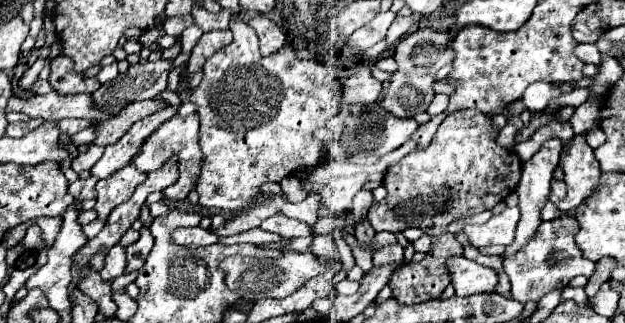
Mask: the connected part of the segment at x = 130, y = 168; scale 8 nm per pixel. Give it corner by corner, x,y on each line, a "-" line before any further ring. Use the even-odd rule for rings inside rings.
127,164
125,168
117,170
113,176
99,180
97,184
97,204
95,210
99,212
101,220
107,220
107,216
111,214
111,210
115,206
119,206
121,202
129,200
129,196
133,194
135,186
141,184
147,178
145,172
137,170
133,164

